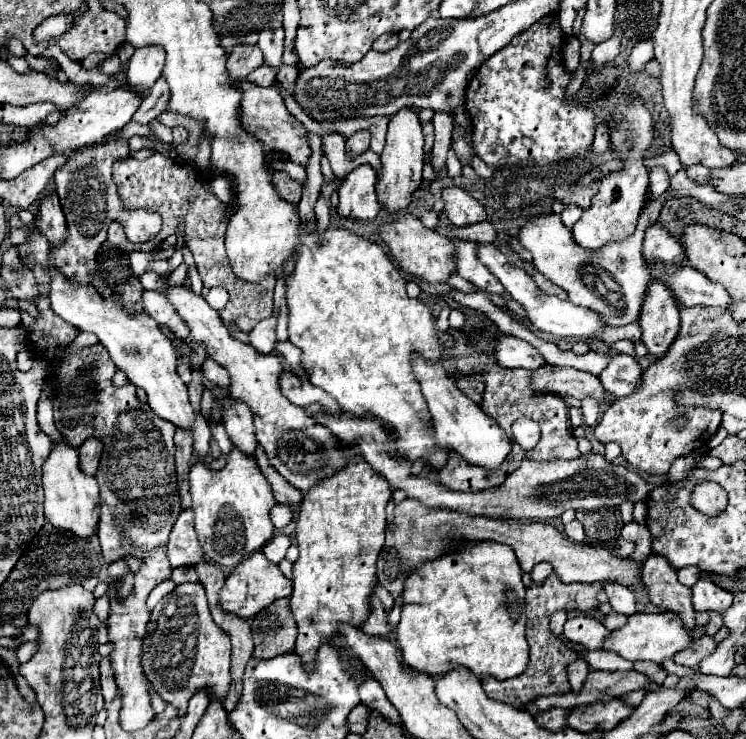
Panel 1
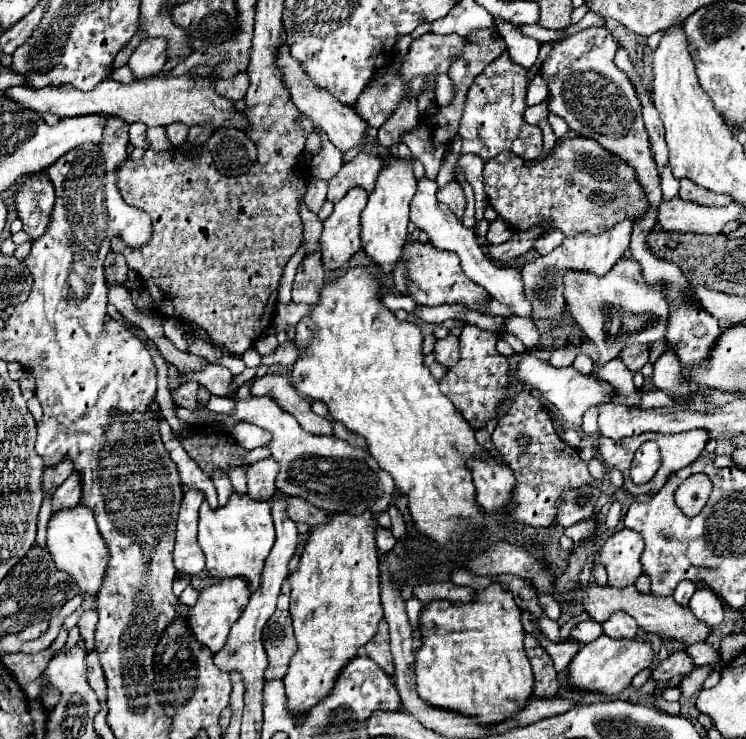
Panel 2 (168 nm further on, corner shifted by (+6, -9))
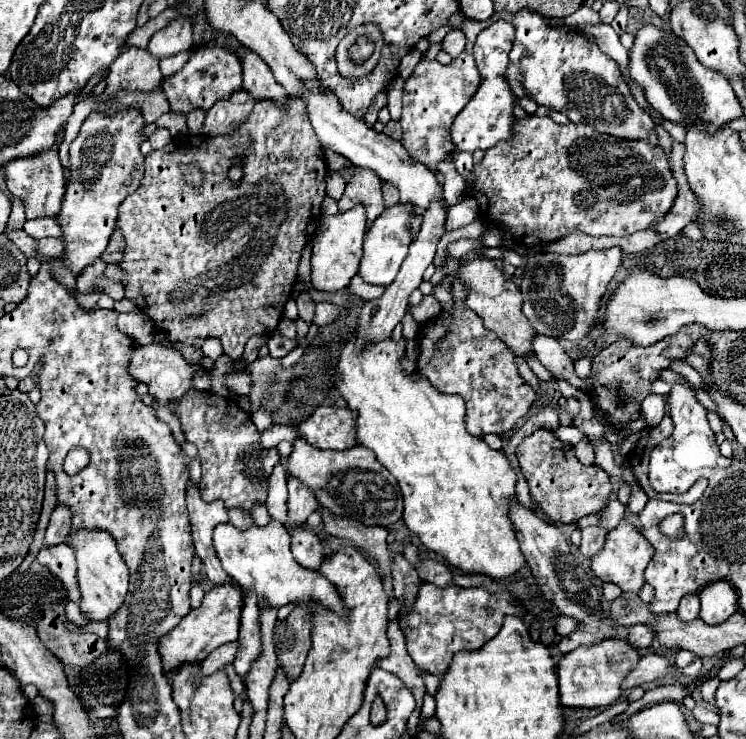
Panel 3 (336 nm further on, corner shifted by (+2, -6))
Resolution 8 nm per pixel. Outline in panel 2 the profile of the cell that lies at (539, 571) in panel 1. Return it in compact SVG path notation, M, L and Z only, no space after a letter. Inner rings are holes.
M531 621L531 625L533 625L533 629L535 629L535 637L539 639L541 647L543 647L551 657L553 657L555 669L557 669L559 673L565 671L565 669L569 667L571 659L575 657L575 653L577 653L581 647L575 645L575 643L571 643L571 641L567 641L567 643L553 643L553 641L549 641L549 639L545 637L545 633L539 629L537 621Z

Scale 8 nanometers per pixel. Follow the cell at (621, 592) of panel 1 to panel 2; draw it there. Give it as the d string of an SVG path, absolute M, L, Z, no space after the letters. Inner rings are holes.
M623 611L613 613L605 623L603 623L603 631L605 635L613 637L613 639L623 639L623 637L635 637L637 633L637 623L625 615Z

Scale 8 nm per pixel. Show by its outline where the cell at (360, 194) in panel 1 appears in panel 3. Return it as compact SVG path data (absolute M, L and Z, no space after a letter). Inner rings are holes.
M355 206L343 214L325 216L313 234L313 254L311 254L311 284L321 292L337 292L349 286L351 278L359 270L361 244L365 236L365 206Z

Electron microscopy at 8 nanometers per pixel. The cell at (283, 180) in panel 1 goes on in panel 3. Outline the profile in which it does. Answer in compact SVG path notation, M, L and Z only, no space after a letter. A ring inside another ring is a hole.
M297 98L289 100L287 112L283 112L277 104L273 104L273 100L255 102L255 110L251 112L249 120L237 130L235 136L205 136L205 134L193 136L193 134L185 134L185 136L173 138L165 148L153 150L151 154L145 156L145 176L143 176L141 186L131 196L127 196L119 206L117 226L123 230L123 236L125 236L125 242L127 242L123 260L119 264L119 268L125 272L123 280L121 280L121 284L125 286L125 298L135 302L135 306L151 318L151 322L155 324L155 330L167 334L167 340L173 344L173 348L177 348L177 350L181 350L183 346L201 348L207 338L219 338L225 354L231 356L233 360L239 360L247 340L255 334L263 334L263 336L271 334L277 328L277 324L283 316L285 302L289 300L291 290L293 290L295 280L297 280L297 266L299 266L303 244L309 242L309 238L315 234L317 224L321 220L321 202L325 198L325 178L327 178L327 166L325 166L323 148L317 140L317 134L313 132L313 126L309 124L309 118L307 118L307 112L305 112L301 100L297 100ZM235 158L241 160L241 166L245 170L245 182L241 186L233 186L231 180L227 178L227 172L233 166ZM181 164L193 164L193 166L199 166L205 172L201 188L189 188L183 182L181 172L179 172Z

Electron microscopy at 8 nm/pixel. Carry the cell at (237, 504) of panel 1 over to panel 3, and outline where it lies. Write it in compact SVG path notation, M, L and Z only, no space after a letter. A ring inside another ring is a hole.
M275 520L267 526L251 526L251 530L237 530L231 524L219 524L213 532L213 544L223 564L223 570L243 588L255 590L261 608L281 608L287 604L321 604L335 610L339 616L347 616L347 606L341 600L337 588L319 574L319 570L301 568L295 562L289 548L289 532Z

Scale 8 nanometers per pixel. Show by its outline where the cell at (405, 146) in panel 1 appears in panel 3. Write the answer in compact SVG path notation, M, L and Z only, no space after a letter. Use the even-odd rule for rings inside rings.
M397 204L393 208L383 210L383 214L375 220L375 224L371 226L371 230L365 234L365 242L363 242L363 258L361 258L361 268L359 268L359 276L367 282L367 284L377 284L377 286L389 286L411 244L411 236L409 236L409 222L411 222L411 214L413 214L413 206L403 206Z

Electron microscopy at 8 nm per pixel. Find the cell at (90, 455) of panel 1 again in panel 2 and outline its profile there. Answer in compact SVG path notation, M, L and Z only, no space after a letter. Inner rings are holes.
M73 471L55 491L53 495L53 509L61 509L61 507L71 507L77 505L81 501L81 475L77 475L77 471Z

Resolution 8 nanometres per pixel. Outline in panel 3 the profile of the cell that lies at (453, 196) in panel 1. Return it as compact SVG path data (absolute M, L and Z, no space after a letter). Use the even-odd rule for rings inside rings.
M447 156L439 166L437 172L441 172L445 176L445 186L443 186L443 196L445 202L449 206L455 206L461 202L463 194L465 194L465 180L459 176L459 172L453 166L453 158Z

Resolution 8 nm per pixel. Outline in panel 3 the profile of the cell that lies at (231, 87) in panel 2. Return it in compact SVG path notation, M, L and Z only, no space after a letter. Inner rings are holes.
M239 90L229 100L219 100L205 116L203 134L217 136L217 134L233 134L253 110L253 96L249 92Z

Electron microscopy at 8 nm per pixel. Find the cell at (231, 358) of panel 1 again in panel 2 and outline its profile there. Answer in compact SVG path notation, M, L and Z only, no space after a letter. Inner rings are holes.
M271 395L249 399L235 399L235 409L229 415L201 415L197 417L199 425L209 423L215 431L227 431L231 433L233 427L241 421L253 423L265 431L271 433L271 441L265 445L271 451L271 457L279 463L277 473L277 489L283 495L301 497L309 503L313 503L319 509L331 511L351 511L355 515L363 513L365 509L373 511L373 515L387 511L391 503L391 495L395 489L393 479L381 471L377 461L363 449L351 447L347 441L337 437L317 437L309 435L293 415L287 411L281 411L277 403L273 403ZM299 459L315 461L315 463L295 463Z

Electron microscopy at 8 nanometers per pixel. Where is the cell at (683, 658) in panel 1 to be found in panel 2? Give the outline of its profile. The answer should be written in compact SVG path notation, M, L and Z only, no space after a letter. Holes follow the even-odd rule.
M675 651L673 655L669 655L663 663L657 665L657 669L653 669L653 679L655 681L663 681L667 683L671 677L679 675L679 677L685 677L691 669L693 669L693 661L691 657L685 653L685 651Z

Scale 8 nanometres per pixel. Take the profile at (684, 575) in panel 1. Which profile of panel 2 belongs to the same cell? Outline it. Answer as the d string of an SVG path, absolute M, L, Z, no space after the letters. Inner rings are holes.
M689 581L679 583L677 589L675 589L675 593L673 593L673 599L677 603L681 603L681 605L687 605L689 599L691 599L691 595L693 595L693 591L695 591L695 583L689 583Z

